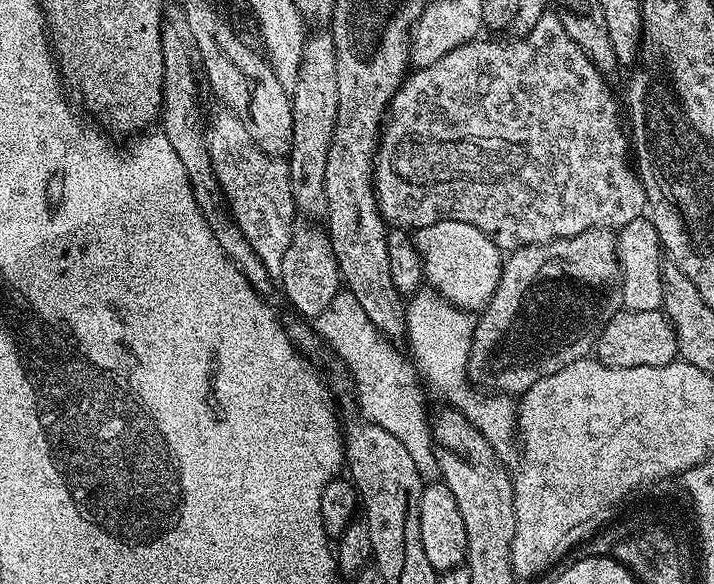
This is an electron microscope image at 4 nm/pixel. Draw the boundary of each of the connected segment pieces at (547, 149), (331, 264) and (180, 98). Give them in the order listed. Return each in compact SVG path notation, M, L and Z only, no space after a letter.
M549 10L538 18L538 26L530 30L528 36L512 38L509 44L499 44L499 39L477 38L469 44L450 50L446 58L438 58L434 66L417 68L405 79L394 94L388 106L386 119L380 134L380 146L376 150L374 165L374 183L376 186L376 204L389 225L405 230L425 228L434 222L453 220L470 222L478 226L486 238L490 238L496 247L505 253L531 244L549 244L552 240L561 240L567 236L577 236L591 228L611 228L619 230L624 225L641 219L645 215L648 199L644 193L644 183L630 163L630 142L626 132L620 129L622 108L616 105L612 92L608 89L606 76L596 68L586 53L574 41L568 40L559 15Z
M297 227L290 238L290 246L282 258L282 270L278 284L284 287L284 296L304 318L318 318L332 306L332 299L341 291L340 267L334 258L332 240L327 231L320 228Z
M165 23L162 27L162 66L164 69L162 70L162 106L160 107L160 115L158 117L158 124L159 127L162 129L164 136L166 138L170 138L170 146L174 146L175 152L178 153L178 159L182 162L182 167L186 170L186 178L190 178L190 190L194 190L194 202L198 202L198 210L202 210L202 214L206 218L206 222L210 226L210 230L214 234L214 238L218 242L218 246L222 246L222 250L225 252L228 257L231 258L233 264L239 268L240 273L244 275L249 282L252 283L253 288L256 289L257 292L261 294L268 294L268 291L271 290L272 284L274 288L274 280L273 277L268 275L268 271L266 270L266 266L262 266L262 262L258 258L258 254L254 254L254 250L250 246L250 242L246 242L246 234L242 234L242 230L236 225L235 220L232 218L231 212L228 211L228 201L224 199L224 191L222 190L222 186L218 182L218 178L214 174L214 166L212 165L212 159L210 158L210 150L208 149L208 132L206 131L206 124L200 121L200 96L196 93L196 76L198 80L198 74L192 70L192 64L194 68L194 54L193 51L190 49L190 41L185 35L183 31L179 27L178 29L175 28L174 25Z

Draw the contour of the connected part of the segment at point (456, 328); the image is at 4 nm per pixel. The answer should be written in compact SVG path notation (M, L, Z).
M420 290L411 297L406 304L406 345L412 351L412 356L416 359L416 368L420 371L420 376L428 380L428 384L440 396L445 396L447 403L456 411L462 413L490 442L493 448L503 450L508 443L513 443L516 431L516 413L518 404L511 395L508 394L485 394L477 390L470 383L468 378L468 355L472 345L472 330L474 327L474 316L471 311L455 308L447 300L443 300L440 295L432 290Z

